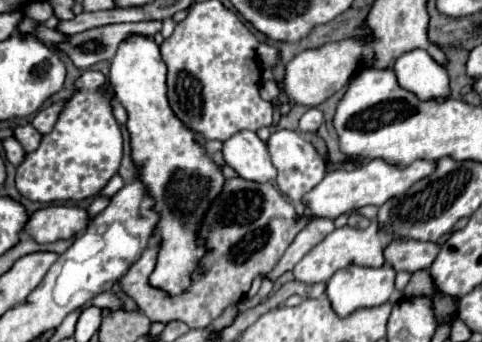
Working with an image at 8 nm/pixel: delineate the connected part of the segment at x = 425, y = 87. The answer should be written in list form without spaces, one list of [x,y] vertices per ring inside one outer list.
[[[411,50],[395,60],[399,86],[417,94],[417,98],[449,98],[449,78],[427,50]]]

